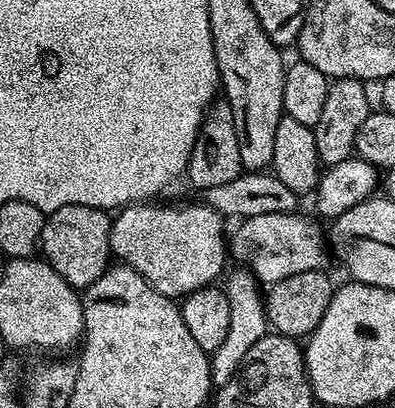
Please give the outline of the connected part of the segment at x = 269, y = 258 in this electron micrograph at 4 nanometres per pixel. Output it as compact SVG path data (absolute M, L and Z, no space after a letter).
M297 211L287 213L259 213L259 217L240 220L236 224L237 232L231 235L231 255L238 259L238 264L252 271L257 282L272 285L295 273L320 271L326 265L327 239L323 227L316 223L316 218L308 219Z

